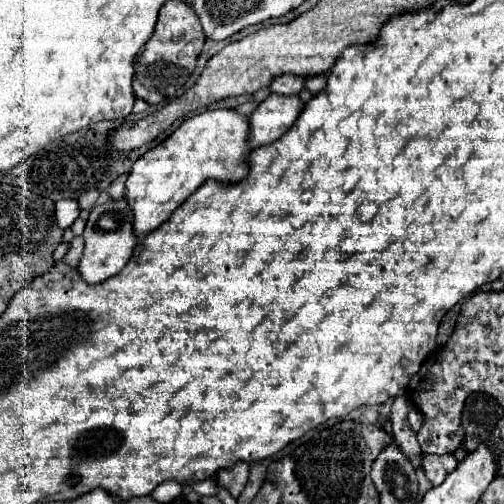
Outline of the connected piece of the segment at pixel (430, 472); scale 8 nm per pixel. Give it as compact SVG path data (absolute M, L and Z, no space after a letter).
M421 454L423 460L423 472L429 478L429 482L441 484L445 477L452 472L458 461L453 454L445 454L445 456L435 456L435 454Z

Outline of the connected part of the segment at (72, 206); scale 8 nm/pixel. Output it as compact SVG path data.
M61 200L55 204L55 212L57 212L57 224L61 230L67 230L79 216L79 206L77 200Z

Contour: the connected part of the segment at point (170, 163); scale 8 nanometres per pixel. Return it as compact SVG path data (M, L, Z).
M207 110L185 120L169 138L165 138L159 146L145 152L135 164L125 182L125 202L133 210L133 234L141 240L159 224L163 224L173 210L177 210L207 178L229 178L231 168L239 168L239 178L245 174L243 160L249 154L247 148L247 130L249 120L247 116L239 116L233 110Z

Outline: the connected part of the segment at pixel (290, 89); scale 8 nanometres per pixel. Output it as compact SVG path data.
M283 74L283 76L277 76L275 80L271 80L269 90L271 90L271 94L293 96L293 94L299 94L303 90L303 82L305 82L305 78L301 78L301 76Z

